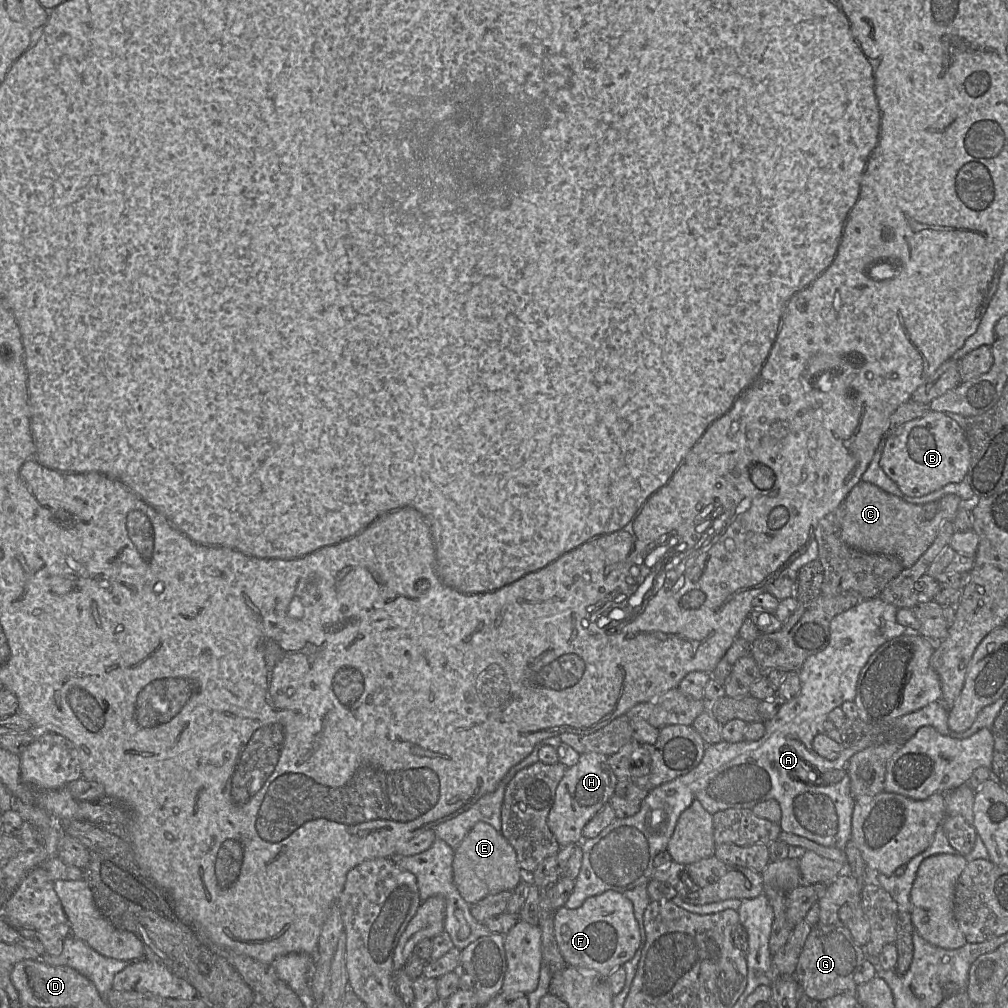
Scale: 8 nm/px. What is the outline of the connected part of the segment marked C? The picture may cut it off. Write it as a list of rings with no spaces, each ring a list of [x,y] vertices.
[[[860,481],[842,503],[841,537],[850,547],[897,557],[904,568],[911,567],[933,543],[941,524],[953,520],[962,499],[955,494],[926,504],[912,504],[869,482]]]

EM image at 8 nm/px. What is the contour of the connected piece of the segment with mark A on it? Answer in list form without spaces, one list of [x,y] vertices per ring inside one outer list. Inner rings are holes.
[[[880,597],[863,599],[856,606],[836,615],[830,622],[831,639],[828,647],[817,654],[808,657],[802,668],[798,671],[801,680],[800,693],[792,700],[787,701],[771,720],[764,722],[765,735],[757,741],[743,740],[738,743],[721,741],[717,744],[707,745],[704,756],[699,765],[688,774],[678,776],[674,780],[662,784],[648,792],[648,795],[640,803],[640,810],[635,815],[615,820],[603,829],[596,837],[583,839],[582,865],[575,879],[572,894],[565,907],[576,909],[583,902],[595,895],[607,890],[624,893],[641,884],[647,884],[652,879],[655,856],[667,850],[679,817],[694,802],[698,801],[711,815],[726,809],[753,809],[757,804],[775,799],[781,807],[782,816],[779,826],[782,831],[806,838],[825,847],[836,847],[844,850],[852,836],[852,814],[855,799],[851,795],[850,776],[848,764],[850,758],[856,753],[855,749],[842,749],[839,757],[827,760],[819,756],[813,749],[812,743],[817,735],[826,735],[824,722],[829,714],[843,703],[854,701],[858,678],[862,668],[870,656],[885,642],[906,633],[907,628],[897,622],[898,608],[884,602]],[[832,770],[845,770],[846,774],[838,783],[827,784],[825,774]],[[815,776],[811,784],[804,781],[803,777]],[[804,793],[824,794],[828,796],[838,815],[838,832],[836,836],[822,837],[805,829],[796,819],[794,814],[794,799]]]

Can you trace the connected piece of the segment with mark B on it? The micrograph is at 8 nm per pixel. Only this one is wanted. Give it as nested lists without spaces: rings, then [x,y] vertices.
[[[928,411],[900,426],[885,442],[880,467],[907,496],[919,497],[941,489],[949,483],[961,482],[968,473],[971,460],[970,445],[961,426],[944,412]]]

